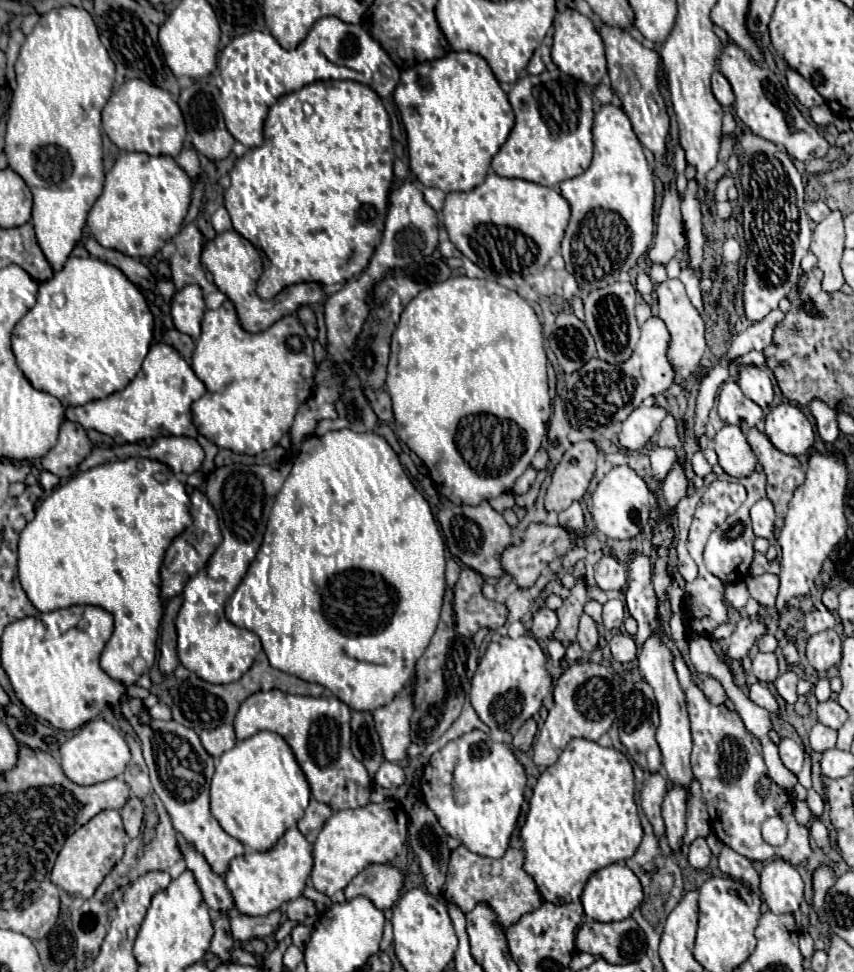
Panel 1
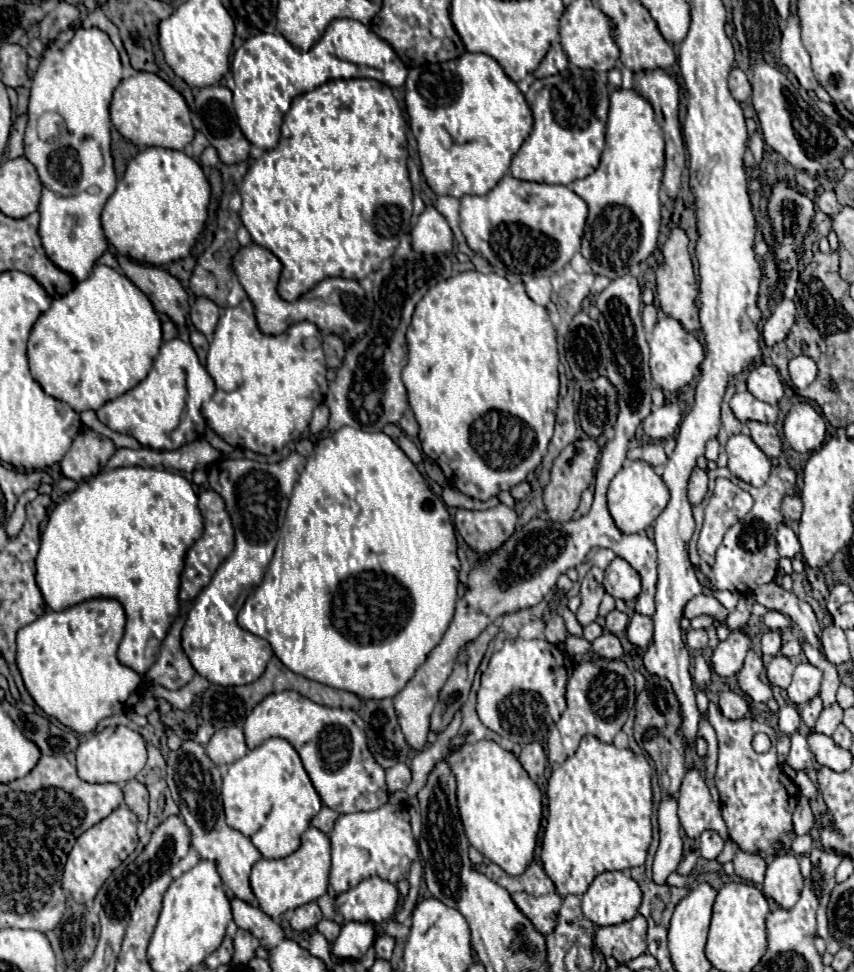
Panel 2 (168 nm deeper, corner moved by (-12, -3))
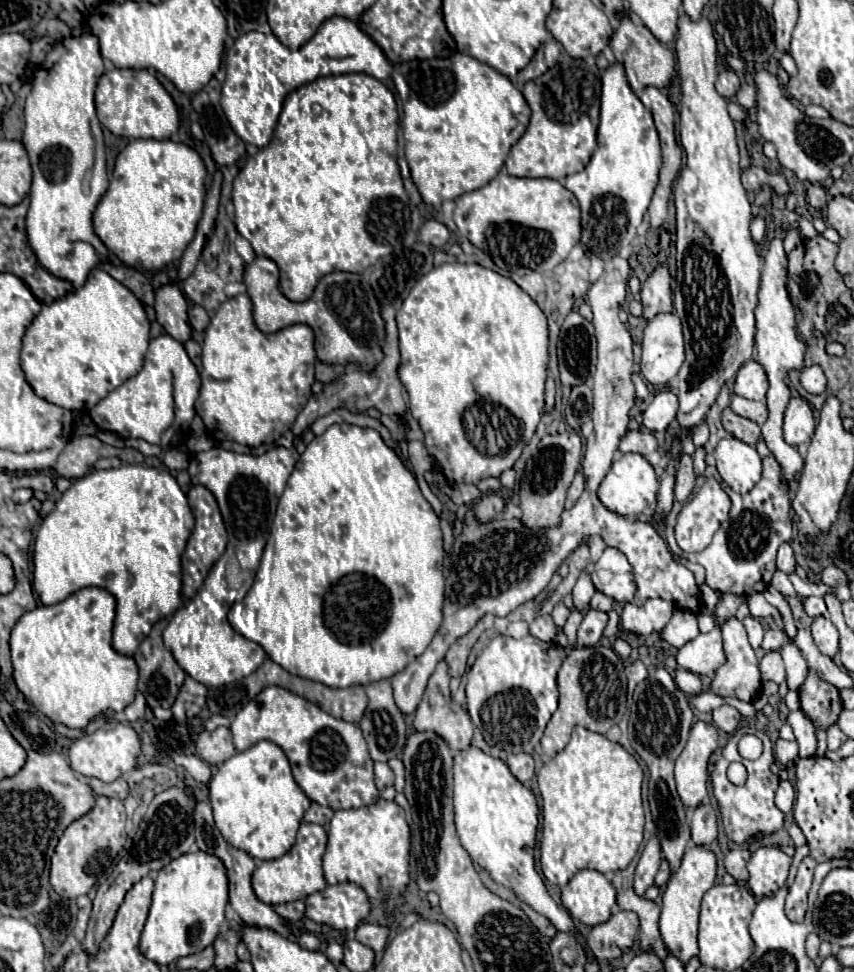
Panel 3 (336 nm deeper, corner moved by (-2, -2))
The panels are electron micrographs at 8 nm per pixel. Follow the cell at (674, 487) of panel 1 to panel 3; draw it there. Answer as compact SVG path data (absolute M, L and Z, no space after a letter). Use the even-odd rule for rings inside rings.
M682 453L680 463L676 467L676 485L674 485L674 499L676 501L686 501L688 495L692 493L696 483L696 475L692 471L692 457L688 453Z

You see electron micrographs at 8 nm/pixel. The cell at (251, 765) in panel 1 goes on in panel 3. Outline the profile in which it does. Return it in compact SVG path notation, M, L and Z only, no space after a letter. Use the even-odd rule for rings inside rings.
M258 741L250 749L236 753L218 767L216 775L210 779L210 805L214 811L216 827L232 847L246 851L254 859L270 861L282 857L294 845L300 821L311 801L306 799L304 791L296 785L284 751L272 741Z

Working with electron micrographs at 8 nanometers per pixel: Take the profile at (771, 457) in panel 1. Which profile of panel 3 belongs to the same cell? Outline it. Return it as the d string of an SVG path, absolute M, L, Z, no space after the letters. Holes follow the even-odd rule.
M730 407L722 411L722 427L726 429L726 433L748 445L756 445L756 441L760 439L760 427L754 421L736 415Z

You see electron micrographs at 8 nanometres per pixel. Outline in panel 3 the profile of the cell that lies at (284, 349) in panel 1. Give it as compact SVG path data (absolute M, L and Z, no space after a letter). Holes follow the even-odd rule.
M238 295L220 305L212 323L204 333L202 343L202 387L196 401L196 413L202 417L208 435L214 441L236 441L248 447L272 443L282 437L292 425L308 397L314 383L314 333L308 325L290 325L274 335L262 333L252 319L252 301L248 295Z

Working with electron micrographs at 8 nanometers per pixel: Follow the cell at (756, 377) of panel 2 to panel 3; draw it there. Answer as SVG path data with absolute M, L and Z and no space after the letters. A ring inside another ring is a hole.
M754 359L746 361L736 373L734 393L740 395L740 397L746 397L746 399L764 401L766 399L766 391L768 391L766 371Z

